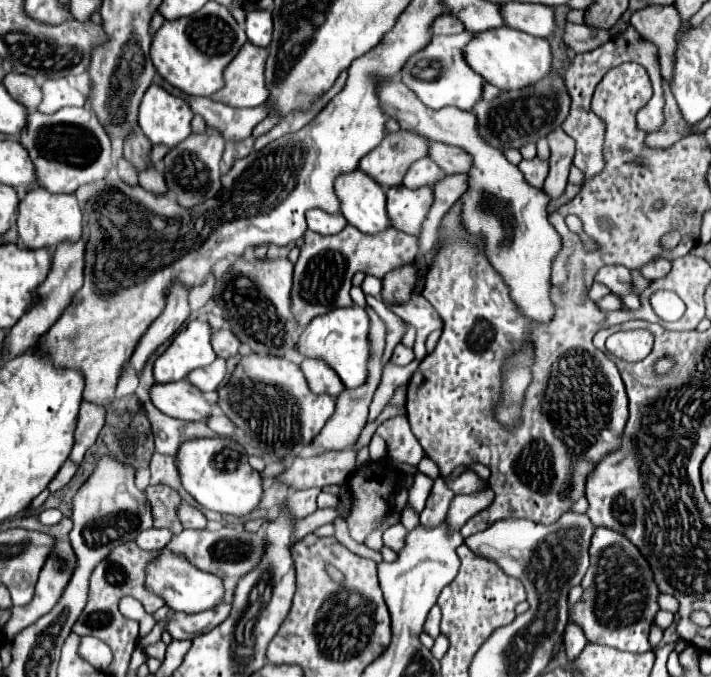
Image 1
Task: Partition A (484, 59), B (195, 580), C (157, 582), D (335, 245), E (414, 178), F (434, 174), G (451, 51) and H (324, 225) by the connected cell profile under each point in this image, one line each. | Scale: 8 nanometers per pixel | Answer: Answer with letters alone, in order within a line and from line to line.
A
B C
D
E F
G
H

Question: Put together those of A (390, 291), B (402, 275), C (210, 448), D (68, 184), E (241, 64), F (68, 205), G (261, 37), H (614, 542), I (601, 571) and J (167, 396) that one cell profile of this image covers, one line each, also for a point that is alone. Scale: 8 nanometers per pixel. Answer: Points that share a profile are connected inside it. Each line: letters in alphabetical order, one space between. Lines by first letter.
A B
C
D
E
F
G
H I
J

